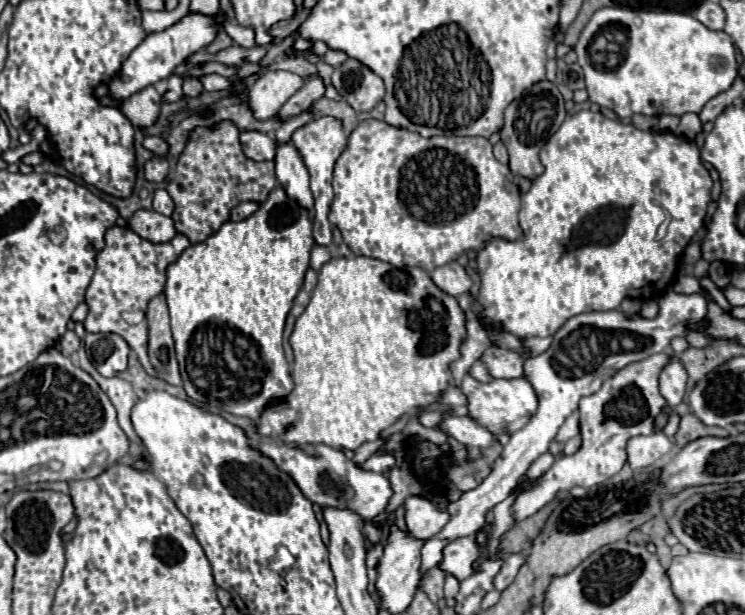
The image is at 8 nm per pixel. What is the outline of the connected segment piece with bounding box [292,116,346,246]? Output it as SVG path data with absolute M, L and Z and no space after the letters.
M320 116L314 118L312 122L304 124L302 128L298 128L292 134L292 144L298 148L298 152L304 158L304 164L310 172L310 188L314 194L314 240L320 246L330 246L332 242L332 228L328 222L328 212L330 212L330 204L332 204L332 170L334 170L334 162L338 160L338 156L342 154L342 150L346 148L346 134L342 130L342 120L334 118L334 116Z

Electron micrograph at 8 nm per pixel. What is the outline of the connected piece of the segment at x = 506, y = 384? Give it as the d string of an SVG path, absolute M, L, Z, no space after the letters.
M466 374L462 380L462 392L468 398L468 416L478 424L484 424L484 428L488 428L488 432L492 432L494 436L500 436L502 432L512 434L524 428L524 424L528 424L528 420L536 414L538 408L536 392L526 378L490 380L484 384Z

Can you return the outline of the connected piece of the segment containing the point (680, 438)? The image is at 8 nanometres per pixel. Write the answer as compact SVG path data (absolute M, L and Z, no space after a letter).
M686 414L680 418L680 428L676 432L676 446L682 448L688 442L702 438L702 436L728 436L728 432L724 428L718 426L706 426L700 420L696 420L694 414Z

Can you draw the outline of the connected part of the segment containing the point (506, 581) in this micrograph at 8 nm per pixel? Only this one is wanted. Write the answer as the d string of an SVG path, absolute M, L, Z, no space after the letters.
M510 554L510 556L504 560L500 572L496 574L496 580L492 582L494 588L500 590L500 592L502 592L504 588L508 588L508 586L512 584L514 576L518 574L518 570L520 570L522 564L524 564L524 556L522 556L522 554Z

